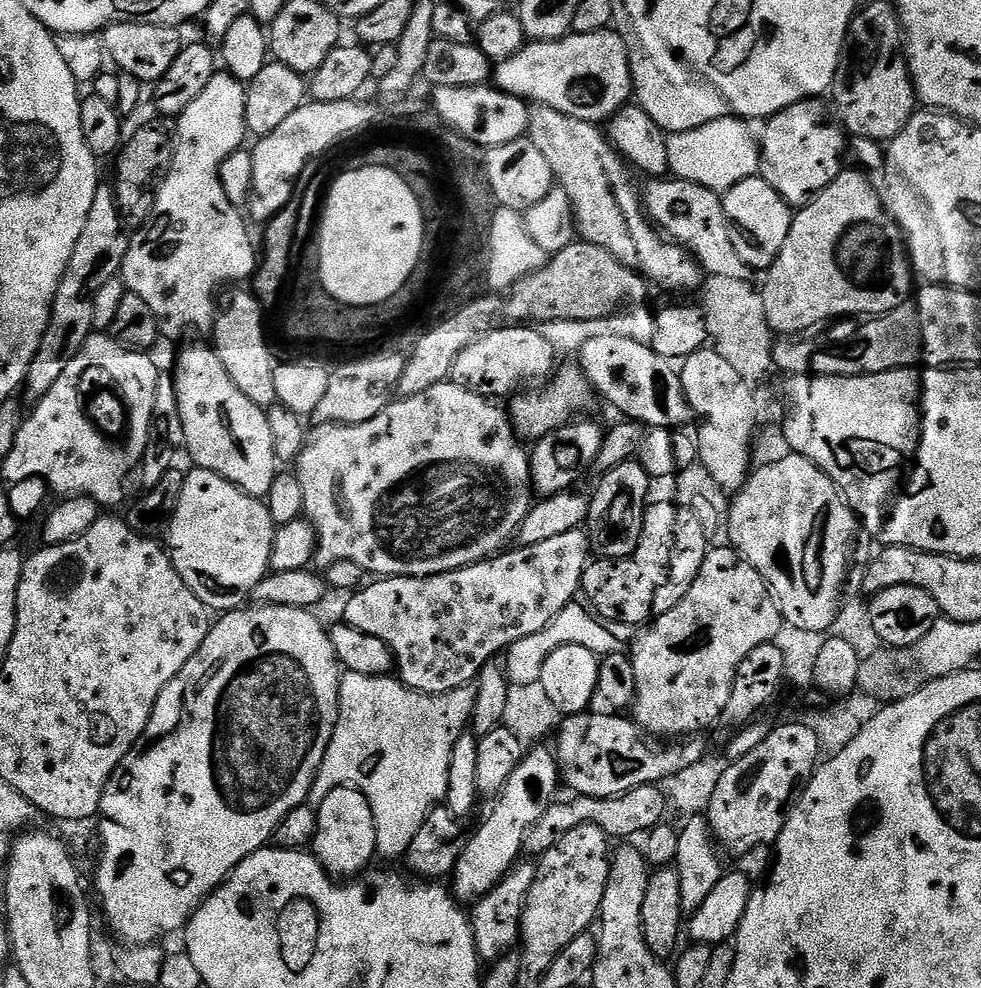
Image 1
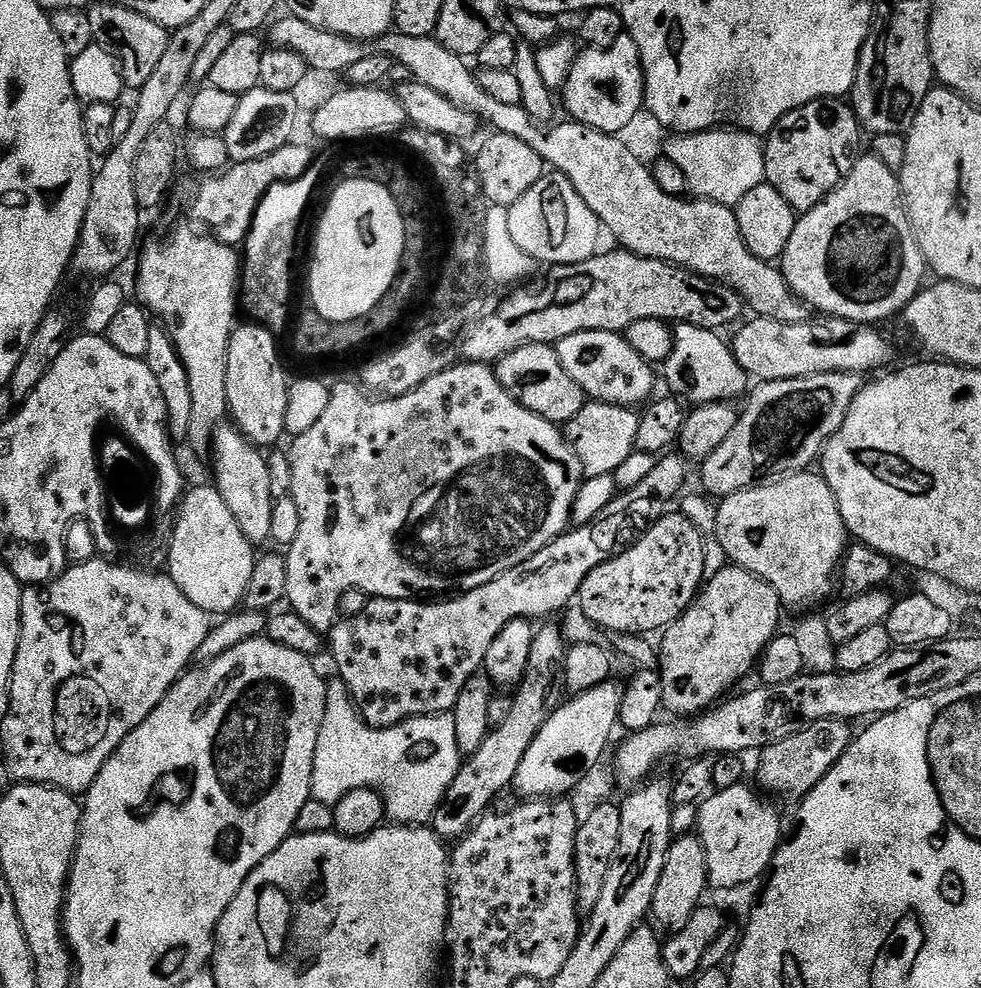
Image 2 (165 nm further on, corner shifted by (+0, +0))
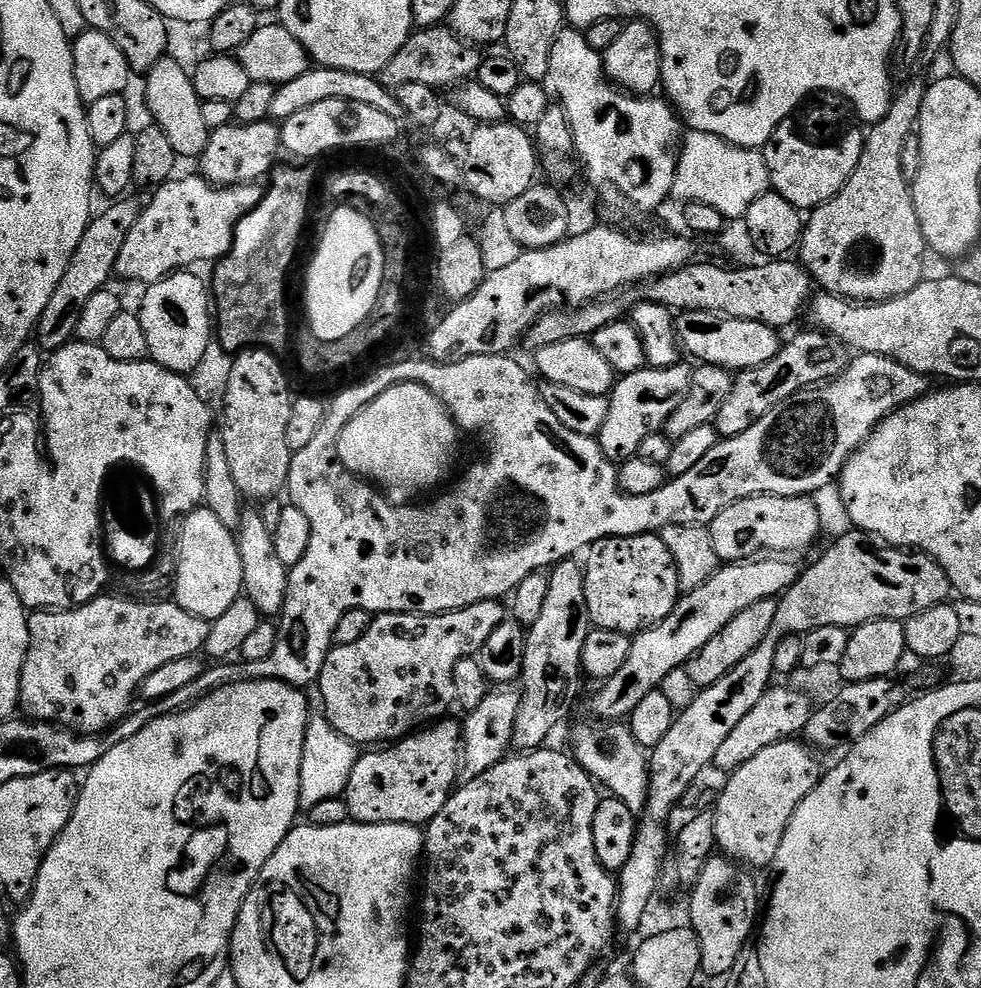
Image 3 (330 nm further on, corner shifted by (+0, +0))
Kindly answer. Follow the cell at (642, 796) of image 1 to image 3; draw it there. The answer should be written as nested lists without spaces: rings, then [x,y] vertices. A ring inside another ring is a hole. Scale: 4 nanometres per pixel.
[[[791,686],[776,687],[769,687],[758,706],[754,706],[754,710],[750,710],[750,714],[746,714],[746,718],[734,726],[734,731],[726,737],[726,742],[722,742],[716,755],[715,767],[721,768],[724,774],[738,770],[738,766],[750,762],[750,758],[754,758],[754,754],[759,754],[761,750],[766,750],[766,746],[799,737],[810,722],[814,711],[812,696]]]

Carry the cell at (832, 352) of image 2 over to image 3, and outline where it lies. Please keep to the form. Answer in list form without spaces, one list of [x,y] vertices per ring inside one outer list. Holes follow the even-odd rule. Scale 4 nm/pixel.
[[[690,310],[679,313],[674,320],[676,338],[680,347],[700,364],[713,364],[729,370],[743,370],[762,366],[778,354],[782,347],[777,329],[766,326],[761,320],[729,320],[720,312]]]

